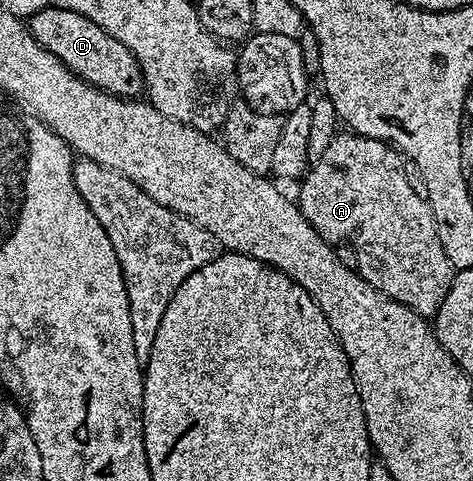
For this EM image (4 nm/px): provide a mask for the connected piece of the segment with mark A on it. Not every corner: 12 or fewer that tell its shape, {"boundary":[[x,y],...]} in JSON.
{"boundary":[[342,132],[299,209],[374,289],[434,318],[457,270],[419,168]]}

